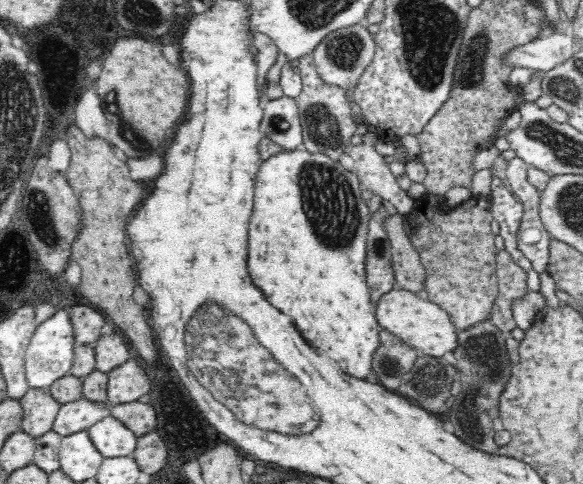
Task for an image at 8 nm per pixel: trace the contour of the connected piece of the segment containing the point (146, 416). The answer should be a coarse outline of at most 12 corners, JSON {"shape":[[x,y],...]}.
{"shape":[[148,403],[111,405],[109,415],[136,437],[156,432]]}

